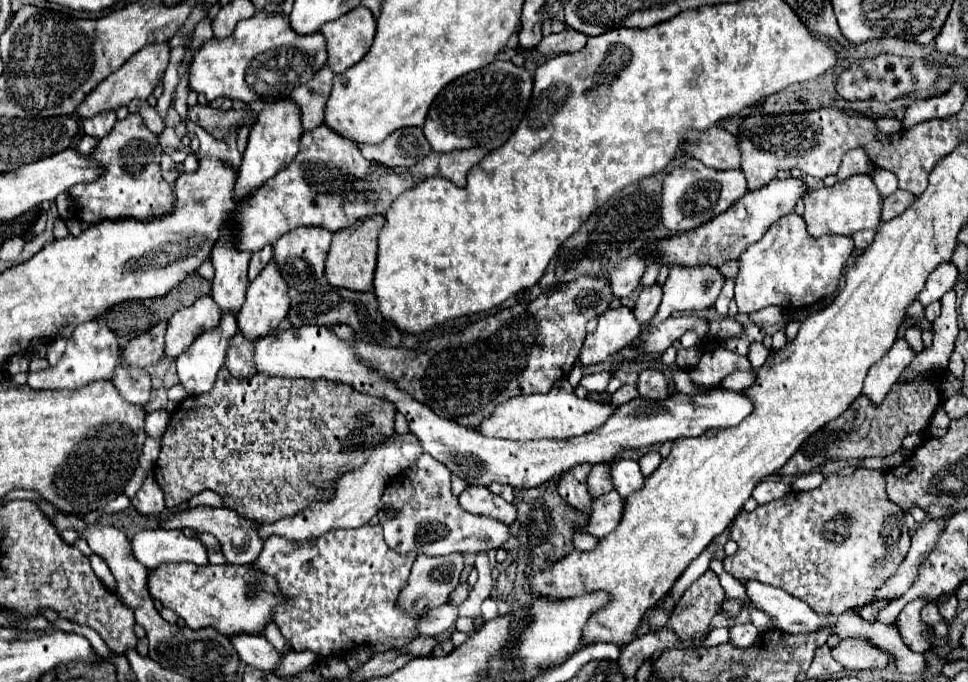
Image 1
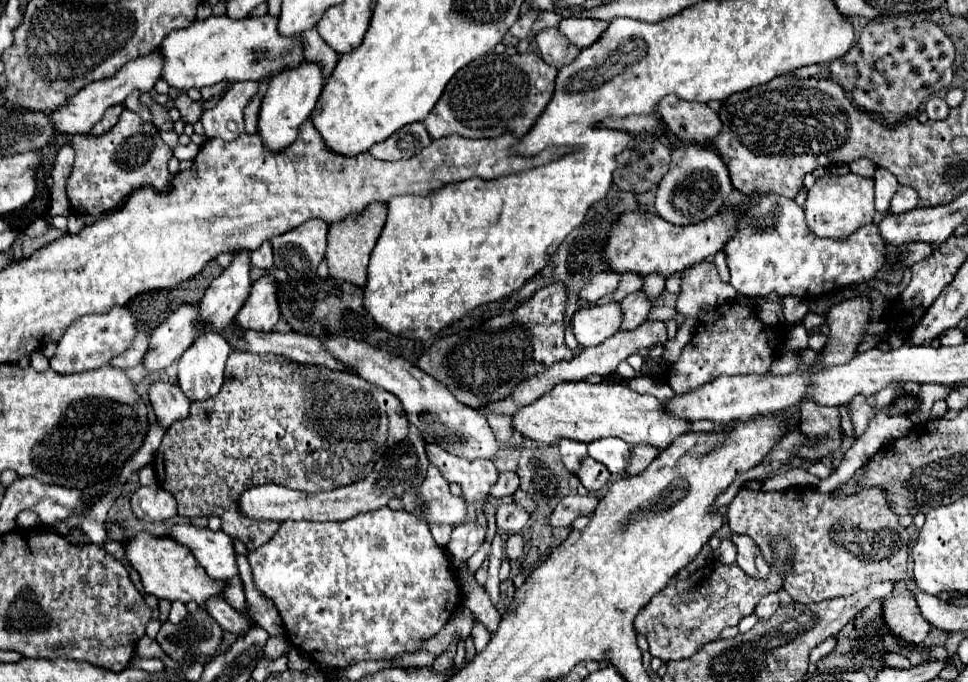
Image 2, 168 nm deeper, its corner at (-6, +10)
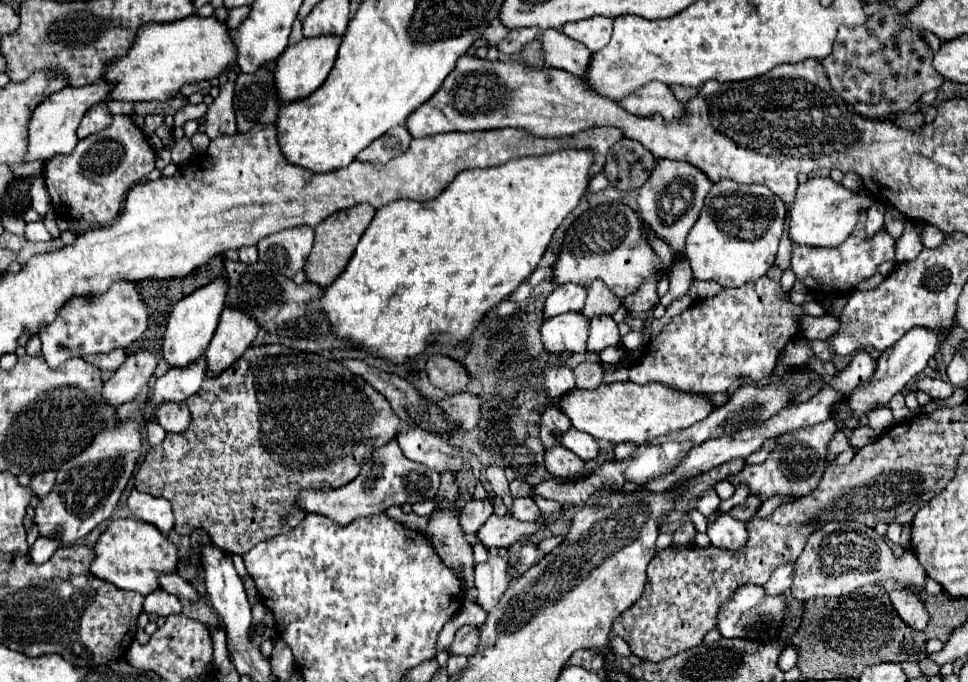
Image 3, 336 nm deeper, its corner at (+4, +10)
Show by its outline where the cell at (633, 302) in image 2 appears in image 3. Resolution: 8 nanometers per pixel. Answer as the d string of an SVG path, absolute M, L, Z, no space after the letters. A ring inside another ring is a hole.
M593 317L589 325L587 353L601 353L609 345L619 343L619 329L613 317Z

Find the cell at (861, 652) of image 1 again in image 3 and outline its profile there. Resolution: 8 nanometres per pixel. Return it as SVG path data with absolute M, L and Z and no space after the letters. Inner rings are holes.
M895 589L889 593L889 597L891 597L895 611L909 627L919 629L919 631L923 631L927 627L929 613L925 609L923 597L915 597L915 593L911 593L911 589Z

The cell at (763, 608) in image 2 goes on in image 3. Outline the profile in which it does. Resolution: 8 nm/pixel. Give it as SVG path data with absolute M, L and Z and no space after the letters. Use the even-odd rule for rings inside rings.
M787 563L787 565L781 565L779 569L775 569L775 573L771 575L771 579L763 585L765 591L767 591L767 595L785 593L791 587L793 573L795 573L795 563Z

